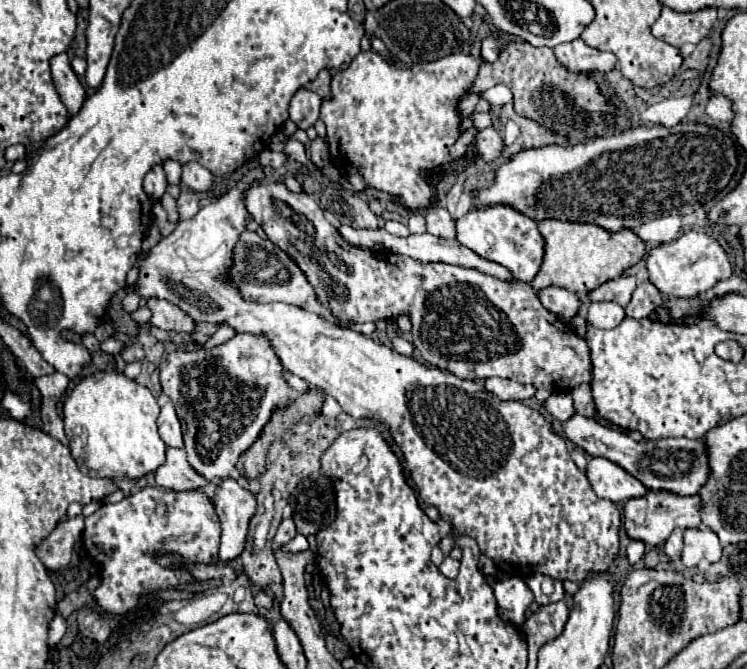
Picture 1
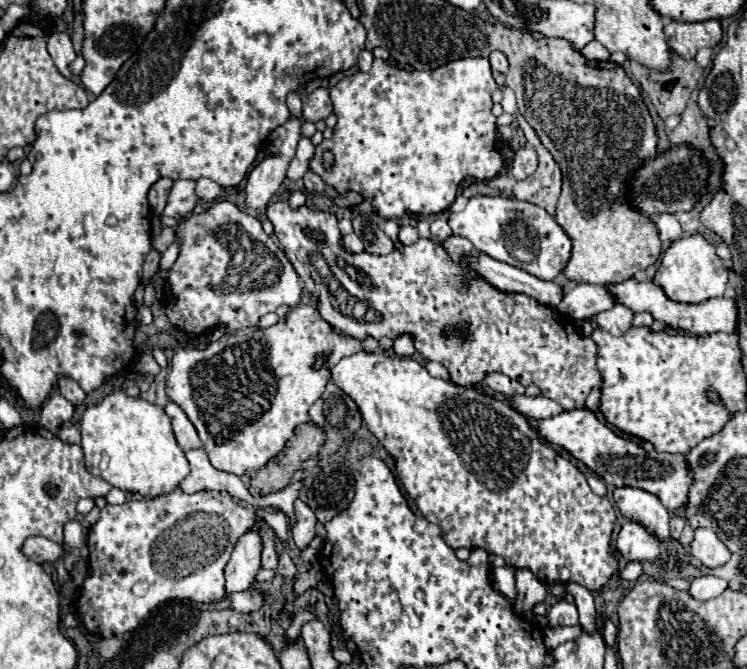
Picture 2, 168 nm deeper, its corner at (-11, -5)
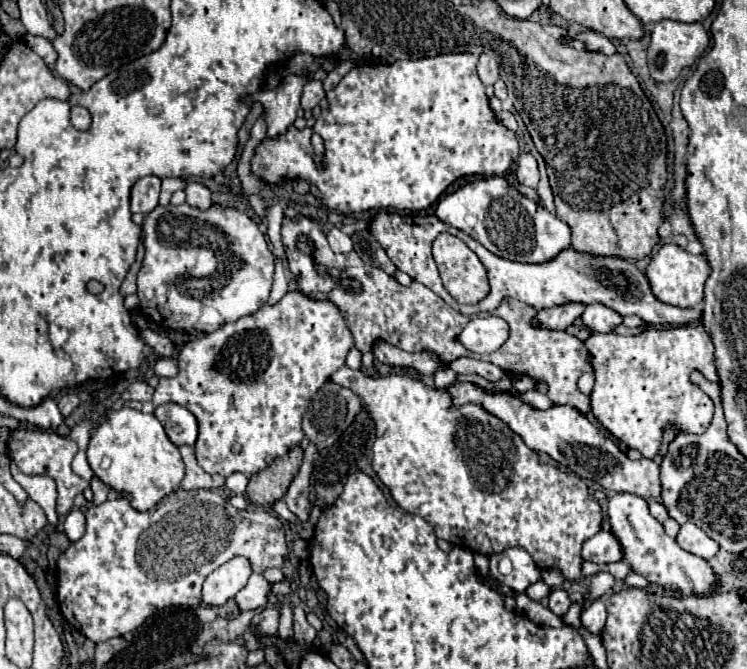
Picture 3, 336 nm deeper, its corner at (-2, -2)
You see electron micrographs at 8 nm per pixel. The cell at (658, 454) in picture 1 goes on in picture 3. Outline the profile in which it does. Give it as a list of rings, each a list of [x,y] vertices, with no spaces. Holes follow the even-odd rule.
[[[458,382],[448,388],[448,392],[454,396],[454,404],[480,404],[486,408],[490,414],[498,416],[504,420],[522,440],[526,442],[528,448],[534,452],[544,452],[552,456],[556,462],[564,464],[572,472],[576,472],[582,478],[598,482],[604,490],[610,492],[634,492],[646,500],[660,500],[662,494],[662,484],[660,484],[660,466],[654,460],[640,458],[640,460],[630,460],[614,440],[604,436],[594,424],[588,422],[588,418],[578,412],[572,406],[552,406],[548,410],[536,410],[520,398],[508,394],[508,392],[498,392],[498,394],[488,394],[476,388],[470,382]]]

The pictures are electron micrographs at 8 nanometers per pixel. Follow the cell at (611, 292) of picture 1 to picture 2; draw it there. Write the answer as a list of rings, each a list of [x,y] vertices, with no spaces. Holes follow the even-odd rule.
[[[573,285],[559,303],[559,311],[569,319],[589,319],[605,309],[611,309],[615,299],[605,285]]]

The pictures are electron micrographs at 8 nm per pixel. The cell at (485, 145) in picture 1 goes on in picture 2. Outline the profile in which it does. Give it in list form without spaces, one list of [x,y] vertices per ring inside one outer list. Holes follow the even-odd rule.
[[[521,147],[519,151],[515,151],[513,157],[513,165],[511,165],[511,175],[517,181],[527,179],[529,175],[533,175],[537,171],[537,153],[533,147]]]

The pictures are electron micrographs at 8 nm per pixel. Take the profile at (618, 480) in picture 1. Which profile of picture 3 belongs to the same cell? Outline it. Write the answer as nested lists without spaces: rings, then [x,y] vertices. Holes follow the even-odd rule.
[[[618,492],[608,500],[608,520],[612,526],[614,536],[618,536],[618,542],[624,550],[624,562],[632,566],[632,570],[644,578],[648,578],[652,584],[658,584],[662,588],[674,588],[678,590],[678,596],[690,596],[690,594],[712,594],[718,588],[714,570],[708,566],[706,560],[700,556],[694,556],[678,546],[674,538],[670,538],[662,524],[650,514],[648,502],[636,494]]]

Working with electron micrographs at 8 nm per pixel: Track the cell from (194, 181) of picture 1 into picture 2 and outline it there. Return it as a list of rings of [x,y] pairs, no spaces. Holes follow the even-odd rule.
[[[199,179],[197,181],[197,197],[201,201],[211,203],[219,197],[219,193],[221,193],[221,187],[215,181],[211,181],[211,179]]]

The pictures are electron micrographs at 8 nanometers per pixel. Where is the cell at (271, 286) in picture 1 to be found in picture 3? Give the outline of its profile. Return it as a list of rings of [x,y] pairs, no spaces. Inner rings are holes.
[[[212,204],[208,210],[182,206],[158,206],[144,220],[146,256],[138,272],[138,298],[142,310],[158,324],[180,330],[214,332],[228,322],[254,314],[268,302],[274,282],[274,258],[268,250],[266,236],[238,208],[228,204]]]

